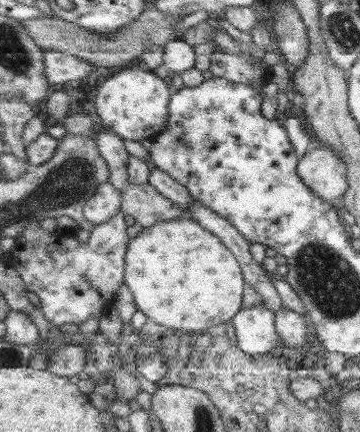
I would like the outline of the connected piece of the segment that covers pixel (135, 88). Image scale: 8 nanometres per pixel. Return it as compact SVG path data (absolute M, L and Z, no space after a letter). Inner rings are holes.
M124 68L97 87L92 98L102 124L128 141L152 140L163 133L170 119L170 88L152 71Z

